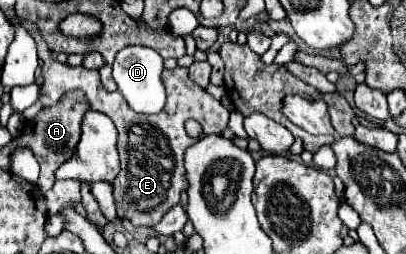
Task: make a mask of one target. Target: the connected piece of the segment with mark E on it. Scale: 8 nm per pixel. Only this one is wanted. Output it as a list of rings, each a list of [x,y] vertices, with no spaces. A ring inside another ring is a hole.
[[[16,17],[16,23],[22,25],[34,39],[38,45],[38,57],[42,59],[42,85],[40,85],[40,97],[38,101],[28,107],[24,111],[26,119],[32,119],[42,107],[54,105],[60,101],[60,97],[66,91],[72,89],[82,89],[90,109],[106,113],[120,137],[118,137],[118,151],[120,151],[120,173],[114,179],[114,201],[116,201],[116,211],[120,219],[128,219],[134,227],[152,227],[156,223],[160,223],[160,219],[164,217],[166,211],[170,211],[178,201],[180,201],[180,191],[184,191],[188,187],[186,183],[186,169],[184,169],[184,151],[186,147],[190,147],[196,139],[188,137],[184,123],[188,119],[196,119],[198,123],[202,123],[204,133],[222,133],[228,127],[228,117],[230,111],[222,105],[198,105],[198,89],[200,85],[194,85],[194,81],[190,81],[188,77],[188,69],[186,67],[176,67],[176,69],[164,69],[162,71],[162,81],[166,85],[166,105],[160,113],[156,115],[144,115],[144,113],[134,113],[128,105],[126,99],[122,97],[122,93],[114,91],[106,91],[100,83],[100,75],[98,71],[88,71],[86,67],[78,65],[72,67],[68,63],[60,63],[54,53],[48,49],[44,37],[40,35],[38,27],[30,21],[24,21],[20,17]]]

